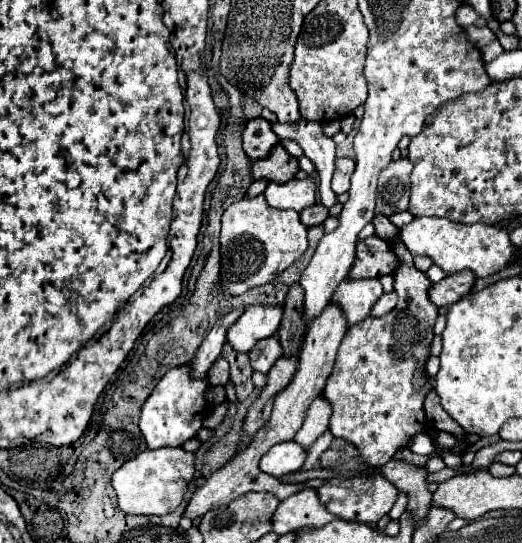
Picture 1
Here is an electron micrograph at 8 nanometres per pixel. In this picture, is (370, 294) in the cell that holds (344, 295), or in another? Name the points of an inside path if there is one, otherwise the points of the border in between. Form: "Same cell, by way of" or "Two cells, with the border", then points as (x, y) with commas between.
Same cell, by way of (357, 298)

